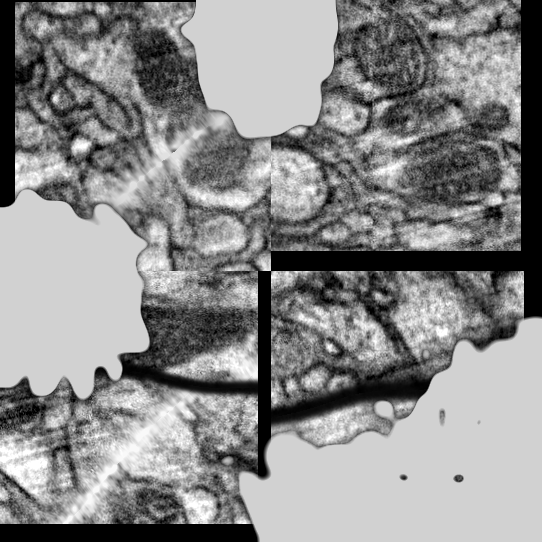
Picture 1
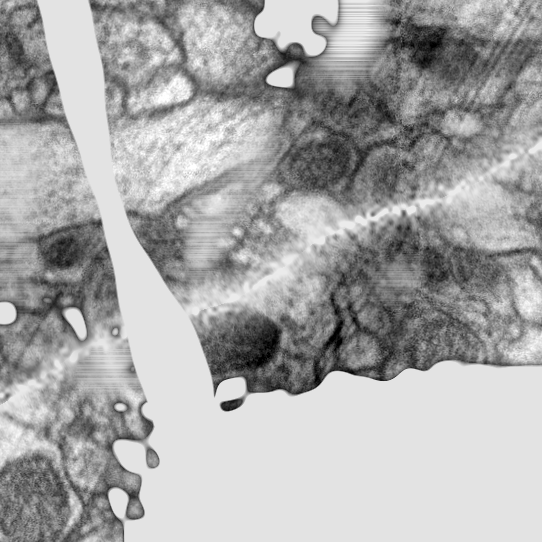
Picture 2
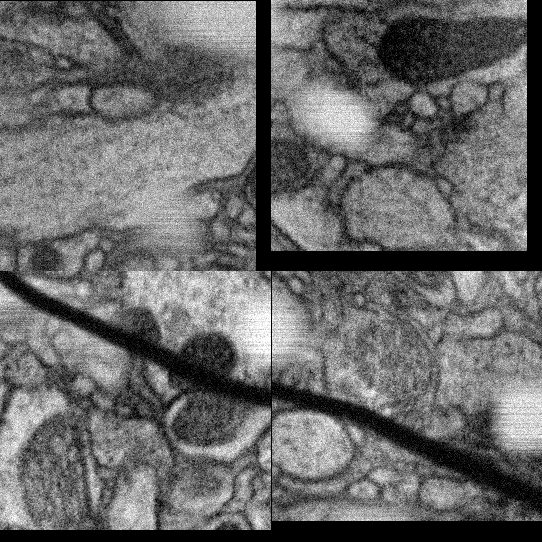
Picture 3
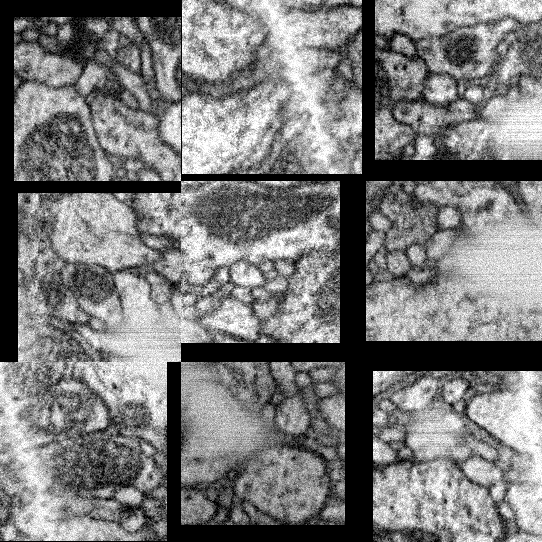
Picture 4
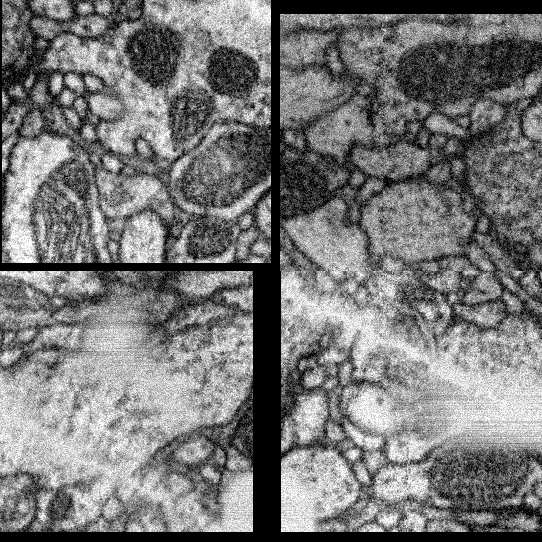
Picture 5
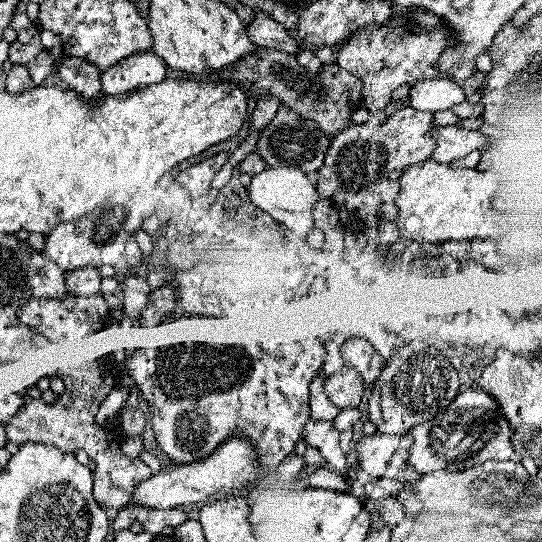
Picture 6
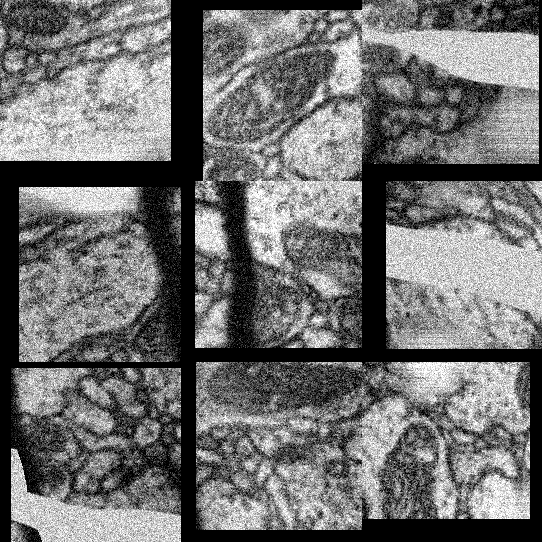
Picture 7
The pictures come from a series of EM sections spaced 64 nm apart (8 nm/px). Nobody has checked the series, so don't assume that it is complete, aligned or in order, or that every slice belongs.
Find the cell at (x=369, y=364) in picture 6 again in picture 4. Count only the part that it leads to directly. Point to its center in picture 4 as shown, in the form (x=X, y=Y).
(x=524, y=496)

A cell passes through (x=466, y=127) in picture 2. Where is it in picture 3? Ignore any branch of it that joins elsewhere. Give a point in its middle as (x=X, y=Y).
(x=420, y=103)

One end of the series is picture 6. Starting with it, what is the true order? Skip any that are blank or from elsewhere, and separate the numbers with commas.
6, 2, 4, 1, 3, 5, 7

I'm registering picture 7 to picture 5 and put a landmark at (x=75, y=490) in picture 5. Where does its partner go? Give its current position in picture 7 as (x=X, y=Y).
(x=459, y=5)

